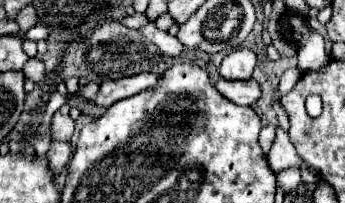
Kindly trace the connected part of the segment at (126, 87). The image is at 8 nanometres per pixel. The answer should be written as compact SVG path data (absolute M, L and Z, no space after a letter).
M141 72L137 76L129 76L129 78L121 78L121 80L107 80L101 84L99 94L89 98L89 102L103 106L103 108L109 108L111 104L115 104L123 98L129 98L137 92L151 88L153 84L157 84L157 80L159 80L159 76L151 74L151 72Z

